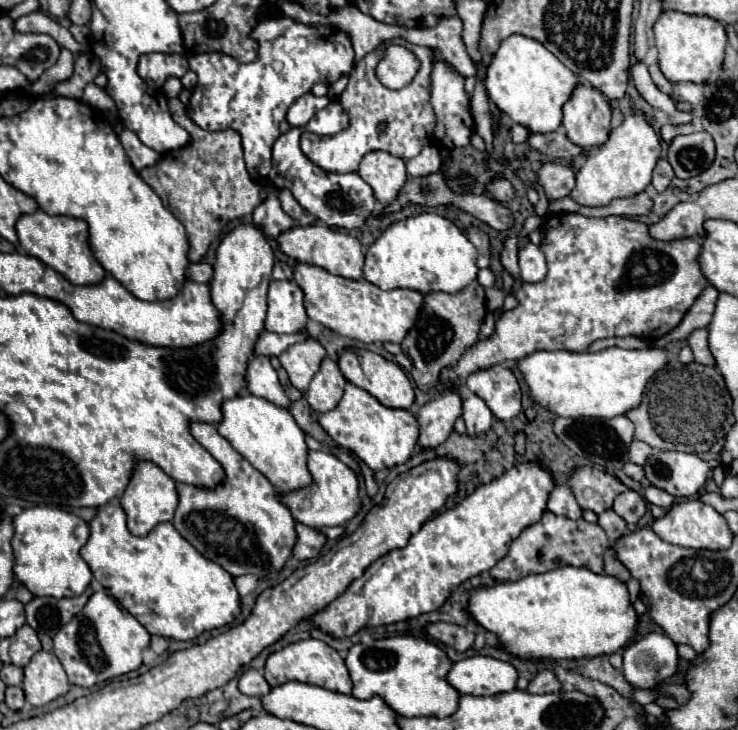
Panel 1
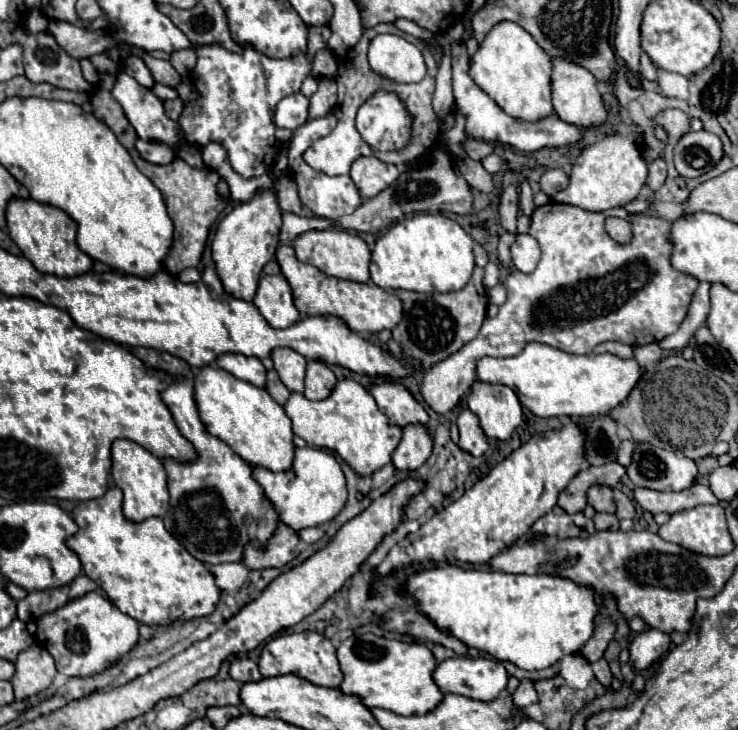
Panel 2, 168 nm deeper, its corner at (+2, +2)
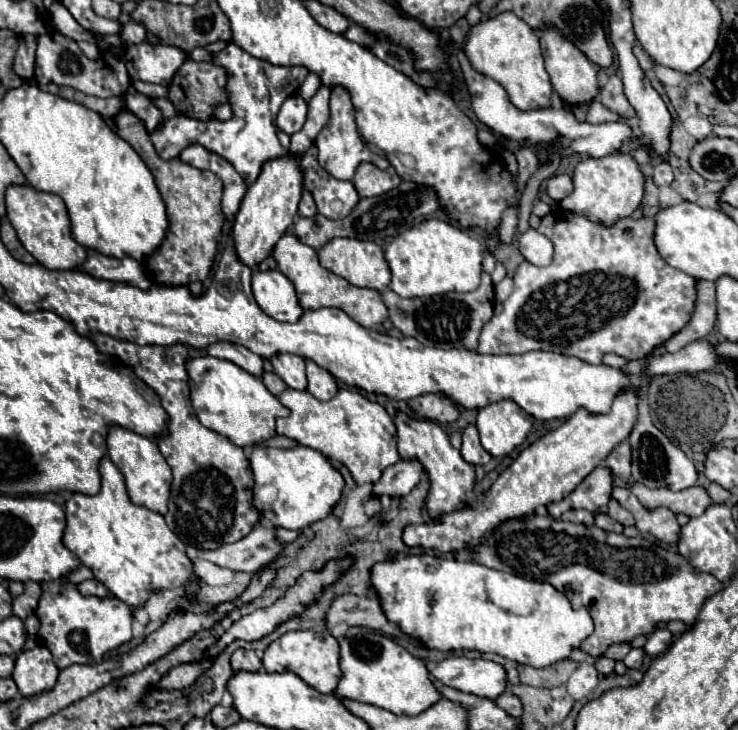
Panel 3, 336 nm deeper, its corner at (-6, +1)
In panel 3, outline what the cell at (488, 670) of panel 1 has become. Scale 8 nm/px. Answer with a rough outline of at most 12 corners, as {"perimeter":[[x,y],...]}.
{"perimeter":[[448,657],[432,675],[458,691],[498,699],[502,665]]}

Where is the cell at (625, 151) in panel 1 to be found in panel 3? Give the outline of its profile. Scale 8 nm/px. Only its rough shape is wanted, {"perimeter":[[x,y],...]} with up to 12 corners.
{"perimeter":[[628,153],[582,159],[568,211],[612,225],[644,197]]}

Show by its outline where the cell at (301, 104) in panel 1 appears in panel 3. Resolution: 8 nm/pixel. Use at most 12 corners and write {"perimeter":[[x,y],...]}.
{"perimeter":[[292,95],[276,115],[280,131],[292,135],[308,115],[306,101]]}

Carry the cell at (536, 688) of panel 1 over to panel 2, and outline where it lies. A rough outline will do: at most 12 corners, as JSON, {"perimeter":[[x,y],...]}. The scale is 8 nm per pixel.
{"perimeter":[[524,680],[512,694],[516,708],[538,702],[534,684]]}

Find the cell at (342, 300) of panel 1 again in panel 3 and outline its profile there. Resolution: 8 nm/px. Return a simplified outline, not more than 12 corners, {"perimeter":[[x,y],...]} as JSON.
{"perimeter":[[286,233],[272,257],[304,309],[336,307],[366,329],[388,319],[376,289],[324,269]]}

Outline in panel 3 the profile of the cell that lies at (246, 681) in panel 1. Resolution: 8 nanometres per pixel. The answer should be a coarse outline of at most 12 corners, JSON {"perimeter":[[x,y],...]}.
{"perimeter":[[236,649],[232,669],[258,673],[262,661],[254,651]]}

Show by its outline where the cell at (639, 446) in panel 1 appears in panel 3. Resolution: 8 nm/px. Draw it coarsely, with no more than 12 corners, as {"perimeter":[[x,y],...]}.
{"perimeter":[[630,443],[616,445],[606,465],[614,475],[630,479]]}

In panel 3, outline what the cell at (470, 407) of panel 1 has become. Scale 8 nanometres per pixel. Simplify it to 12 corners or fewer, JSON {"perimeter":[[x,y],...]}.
{"perimeter":[[476,425],[462,433],[462,457],[484,465],[492,455],[480,445]]}

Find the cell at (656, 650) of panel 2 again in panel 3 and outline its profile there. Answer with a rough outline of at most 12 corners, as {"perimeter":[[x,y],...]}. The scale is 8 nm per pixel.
{"perimeter":[[656,629],[644,651],[650,657],[664,653],[672,643],[668,629]]}

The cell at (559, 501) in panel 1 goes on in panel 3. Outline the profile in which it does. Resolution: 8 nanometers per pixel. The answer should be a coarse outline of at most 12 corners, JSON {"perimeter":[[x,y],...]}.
{"perimeter":[[598,465],[570,495],[548,505],[556,519],[564,511],[596,511],[610,499],[614,481]]}

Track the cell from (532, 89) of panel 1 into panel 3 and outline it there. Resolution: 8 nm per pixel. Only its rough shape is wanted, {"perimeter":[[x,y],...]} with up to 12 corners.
{"perimeter":[[514,13],[472,27],[464,51],[522,111],[550,107],[538,35]]}

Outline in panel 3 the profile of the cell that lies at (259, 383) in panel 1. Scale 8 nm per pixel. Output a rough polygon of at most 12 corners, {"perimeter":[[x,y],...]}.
{"perimeter":[[214,343],[210,357],[226,359],[262,377],[262,357],[234,343]]}

